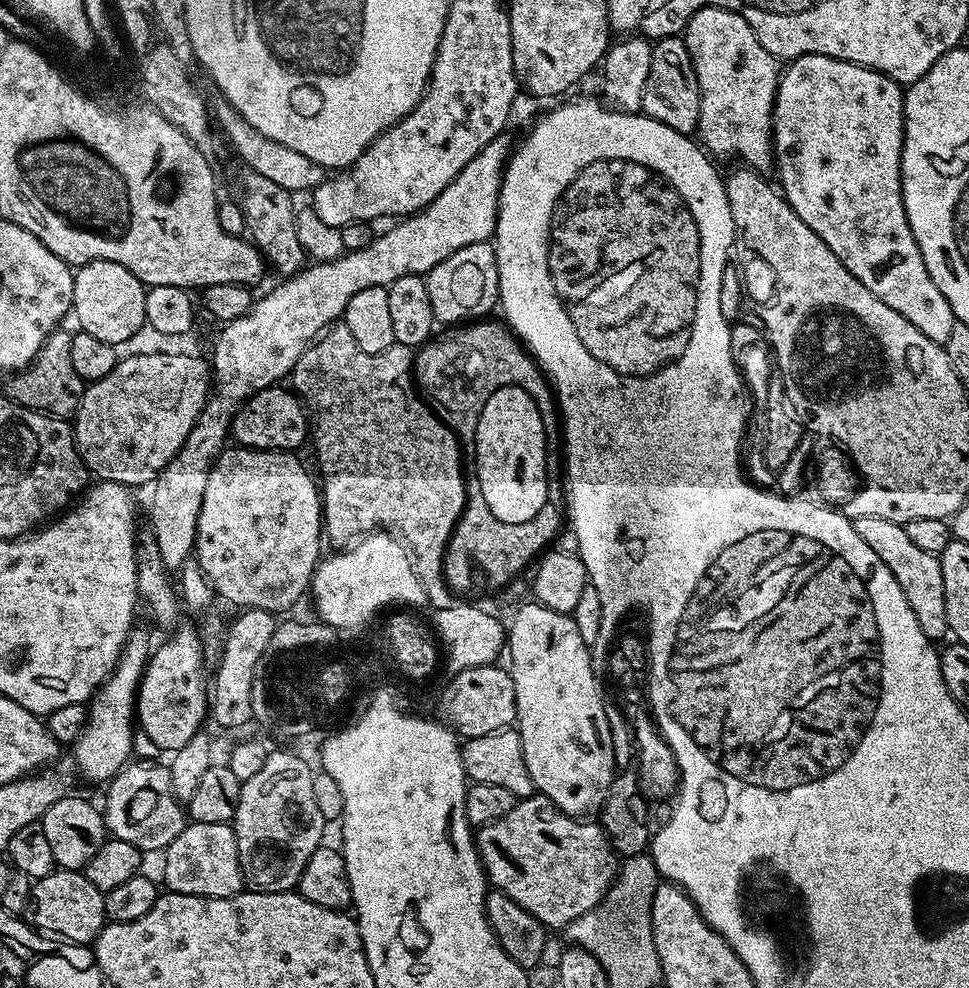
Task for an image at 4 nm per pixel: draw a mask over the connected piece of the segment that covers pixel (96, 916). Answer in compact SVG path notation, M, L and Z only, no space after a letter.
M57 867L55 872L32 885L31 923L41 933L51 934L69 944L91 945L106 923L104 893L84 877L83 871Z

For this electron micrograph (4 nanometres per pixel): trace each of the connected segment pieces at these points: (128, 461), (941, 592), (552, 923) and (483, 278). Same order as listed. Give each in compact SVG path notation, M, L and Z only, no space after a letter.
M140 352L137 356L128 356L121 359L114 366L114 370L110 370L110 374L106 374L106 378L101 380L93 380L85 387L84 397L80 399L80 409L77 410L74 417L74 435L76 437L76 449L82 458L82 462L86 465L89 473L97 481L109 480L110 482L118 482L129 486L137 486L136 484L151 485L155 481L158 473L172 461L176 451L186 442L186 438L190 434L190 430L194 426L194 422L198 422L198 418L202 414L204 404L208 400L210 391L210 368L207 363L204 364L196 356L175 356L172 352Z
M858 518L851 521L854 526L854 534L856 539L864 543L864 547L869 548L873 556L879 558L880 563L886 566L886 570L890 574L894 574L896 579L896 587L902 590L904 602L910 606L912 611L912 619L918 622L920 627L920 635L930 642L936 640L943 641L949 635L948 619L946 618L946 582L942 582L942 566L940 565L940 557L934 554L926 554L926 550L922 550L907 536L903 524L895 524L886 518Z
M533 794L517 799L514 810L494 822L483 825L475 833L476 853L484 865L484 874L488 877L491 887L497 892L504 892L522 910L534 914L545 929L567 929L570 922L582 918L594 906L602 902L608 887L616 879L618 856L612 851L612 843L599 823L588 821L588 818L569 816L556 807L550 798Z
M488 242L462 246L462 250L450 254L450 258L438 262L438 266L431 268L426 274L426 279L428 281L428 289L430 290L430 306L434 306L436 323L440 326L444 326L444 324L452 324L448 326L460 326L465 322L479 321L481 318L487 317L484 315L492 307L494 309L497 307L500 299L500 275L498 274L498 266L496 265L496 249Z

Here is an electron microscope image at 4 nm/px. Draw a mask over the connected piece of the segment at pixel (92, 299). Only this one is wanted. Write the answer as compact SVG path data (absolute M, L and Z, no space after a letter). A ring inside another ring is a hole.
M95 260L79 265L74 272L72 299L72 312L80 323L79 331L94 334L94 338L102 338L102 342L123 346L139 328L145 327L145 291L146 285L134 274L130 274L126 266L118 266L118 262Z

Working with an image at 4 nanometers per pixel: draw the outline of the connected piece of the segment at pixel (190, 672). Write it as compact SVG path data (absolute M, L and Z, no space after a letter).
M180 626L171 633L164 645L148 657L144 679L136 693L136 720L139 731L161 753L171 754L185 748L196 733L205 727L210 712L210 688L204 684L204 641L201 633Z

